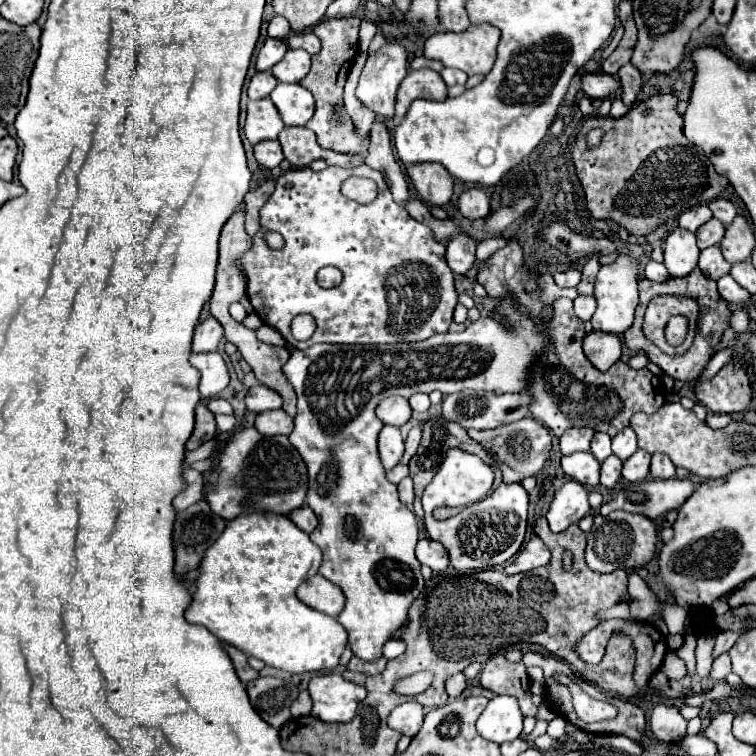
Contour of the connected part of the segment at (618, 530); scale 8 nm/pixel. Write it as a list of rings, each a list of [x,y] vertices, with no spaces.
[[[612,512],[610,516],[596,516],[594,526],[588,534],[588,546],[586,546],[586,562],[596,572],[612,572],[612,570],[638,570],[646,566],[658,550],[658,526],[654,520],[640,516],[640,514],[628,514],[628,512]]]

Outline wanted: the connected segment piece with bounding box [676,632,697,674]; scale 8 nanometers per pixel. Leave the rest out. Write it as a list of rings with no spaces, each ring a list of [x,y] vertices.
[[[690,632],[685,635],[685,638],[687,638],[687,642],[676,653],[687,665],[687,673],[694,674],[696,672],[695,648],[697,635]]]

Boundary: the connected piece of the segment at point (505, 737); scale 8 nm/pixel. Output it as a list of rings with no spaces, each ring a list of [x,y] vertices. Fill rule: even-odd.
[[[496,696],[488,702],[476,728],[480,730],[482,738],[496,742],[496,744],[502,744],[502,742],[520,738],[522,720],[524,720],[524,716],[520,712],[516,698]]]

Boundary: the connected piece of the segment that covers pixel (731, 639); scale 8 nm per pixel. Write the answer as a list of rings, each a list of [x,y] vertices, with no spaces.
[[[718,632],[718,634],[716,634],[716,642],[714,642],[712,656],[718,658],[720,654],[728,652],[728,650],[734,646],[734,642],[736,642],[738,636],[740,636],[740,634],[736,634],[736,632]]]

